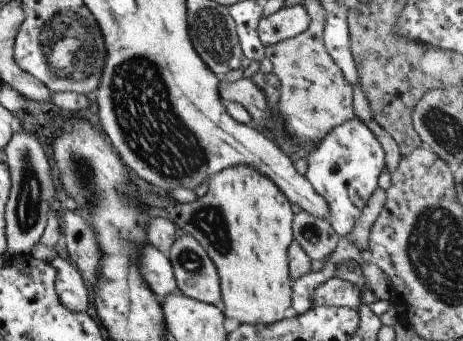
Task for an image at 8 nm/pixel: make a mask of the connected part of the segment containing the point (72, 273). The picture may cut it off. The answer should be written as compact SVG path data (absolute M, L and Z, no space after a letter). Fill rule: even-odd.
M56 256L50 262L57 272L56 289L64 307L72 313L86 312L90 305L90 297L78 268L72 261L60 256Z

